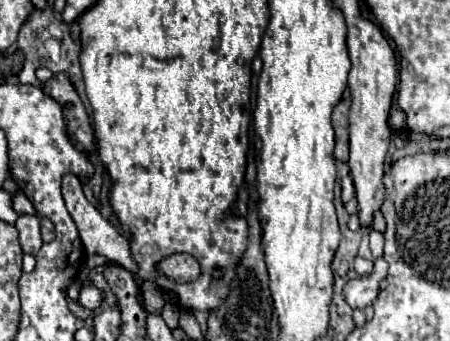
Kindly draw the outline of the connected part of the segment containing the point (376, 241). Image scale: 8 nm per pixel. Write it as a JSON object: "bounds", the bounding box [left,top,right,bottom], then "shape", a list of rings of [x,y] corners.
{"bounds":[370,230,384,258],"shape":[[[372,230],[372,232],[370,232],[370,250],[372,250],[374,258],[382,256],[382,246],[384,246],[384,236],[382,236],[380,232]]]}

